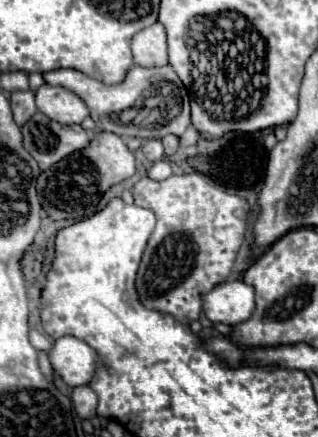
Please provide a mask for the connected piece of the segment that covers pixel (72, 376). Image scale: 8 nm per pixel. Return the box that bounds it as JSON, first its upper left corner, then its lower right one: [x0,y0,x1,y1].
[48,336,100,388]

